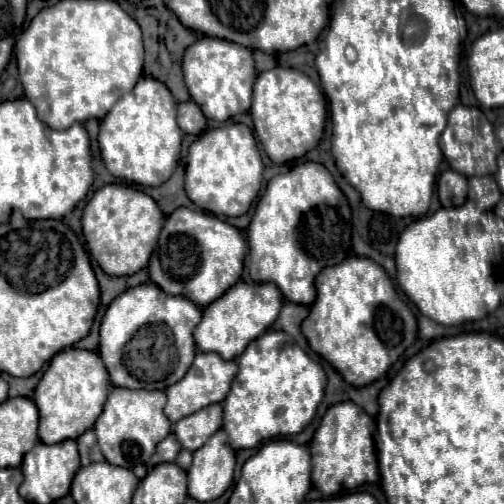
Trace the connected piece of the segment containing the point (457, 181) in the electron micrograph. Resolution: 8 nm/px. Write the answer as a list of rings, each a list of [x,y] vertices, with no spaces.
[[[446,170],[438,178],[438,198],[444,208],[462,206],[466,202],[466,192],[468,192],[468,180],[464,174]]]

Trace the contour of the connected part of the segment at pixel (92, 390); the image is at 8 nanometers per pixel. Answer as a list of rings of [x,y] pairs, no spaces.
[[[66,348],[58,352],[50,360],[48,370],[44,372],[34,392],[34,404],[40,412],[38,438],[44,444],[54,444],[62,440],[76,440],[78,436],[82,436],[94,426],[98,414],[102,414],[108,390],[110,376],[106,374],[106,366],[96,352],[78,348]]]

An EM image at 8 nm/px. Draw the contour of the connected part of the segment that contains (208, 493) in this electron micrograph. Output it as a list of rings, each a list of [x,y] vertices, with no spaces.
[[[218,430],[194,452],[194,462],[188,470],[188,494],[198,502],[220,498],[232,486],[234,466],[236,454],[226,442],[226,432]]]

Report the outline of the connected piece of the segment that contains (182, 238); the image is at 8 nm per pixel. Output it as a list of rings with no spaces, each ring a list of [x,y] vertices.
[[[178,208],[166,218],[148,274],[156,286],[166,290],[166,294],[190,298],[196,306],[204,308],[240,280],[244,256],[246,242],[238,228],[206,212]]]

